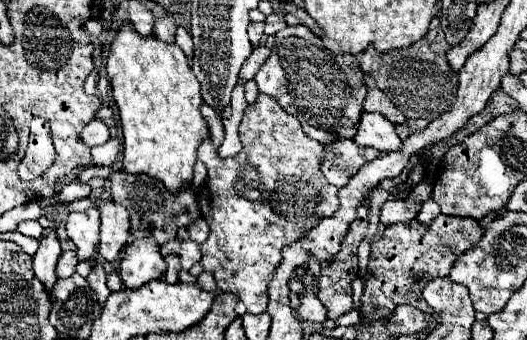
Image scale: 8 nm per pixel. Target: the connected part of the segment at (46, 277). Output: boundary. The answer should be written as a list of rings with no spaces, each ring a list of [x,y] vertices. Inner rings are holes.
[[[55,232],[45,234],[39,242],[41,242],[39,250],[33,256],[33,272],[37,274],[37,278],[45,284],[45,288],[49,292],[49,288],[57,280],[57,276],[55,276],[55,264],[57,264],[57,260],[59,260],[59,256],[61,256],[63,250],[59,246],[59,240],[57,240]]]

